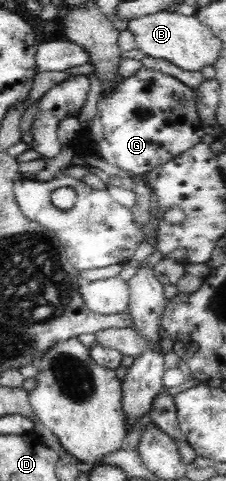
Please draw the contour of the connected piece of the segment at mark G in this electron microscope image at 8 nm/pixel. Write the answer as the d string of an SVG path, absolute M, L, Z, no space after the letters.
M141 66L134 75L123 78L108 96L98 101L93 124L86 130L80 129L71 141L69 146L73 150L76 149L75 155L89 153L121 169L142 174L145 169L157 167L187 151L196 143L201 143L201 138L206 134L198 115L194 90L162 71Z

